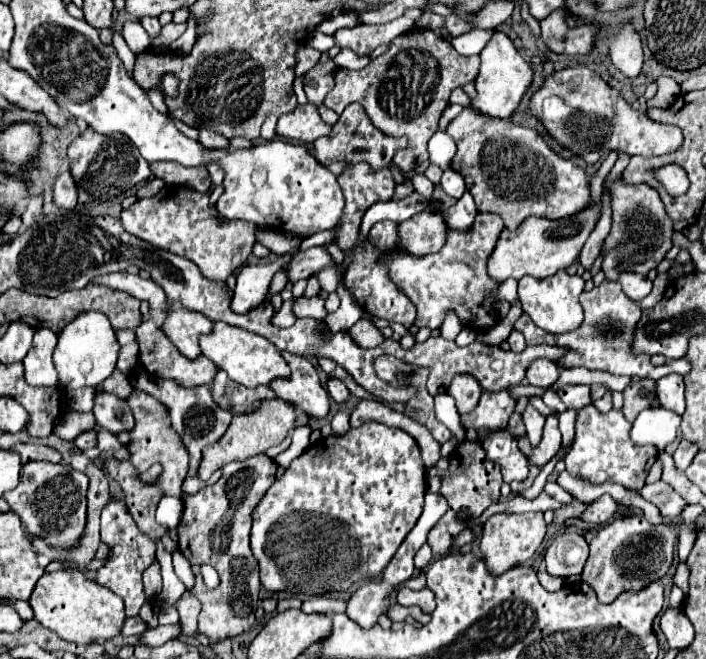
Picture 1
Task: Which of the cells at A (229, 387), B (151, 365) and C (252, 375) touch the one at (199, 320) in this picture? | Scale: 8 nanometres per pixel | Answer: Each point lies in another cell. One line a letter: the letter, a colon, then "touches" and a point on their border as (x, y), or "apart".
A: apart
B: touches (175, 346)
C: touches (198, 338)

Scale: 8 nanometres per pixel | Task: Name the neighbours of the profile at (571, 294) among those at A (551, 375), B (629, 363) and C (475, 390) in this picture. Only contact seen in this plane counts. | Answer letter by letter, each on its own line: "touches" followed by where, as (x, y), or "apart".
A: apart
B: touches (559, 333)
C: apart

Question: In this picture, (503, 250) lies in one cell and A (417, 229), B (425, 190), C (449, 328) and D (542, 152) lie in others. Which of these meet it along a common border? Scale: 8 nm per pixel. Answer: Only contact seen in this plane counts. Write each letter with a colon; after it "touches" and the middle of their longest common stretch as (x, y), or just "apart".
A: apart
B: apart
C: apart
D: touches (548, 219)

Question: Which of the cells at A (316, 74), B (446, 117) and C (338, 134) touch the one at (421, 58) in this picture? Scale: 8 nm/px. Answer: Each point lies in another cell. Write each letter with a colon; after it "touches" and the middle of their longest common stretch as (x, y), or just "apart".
A: touches (333, 86)
B: touches (440, 115)
C: touches (377, 125)

